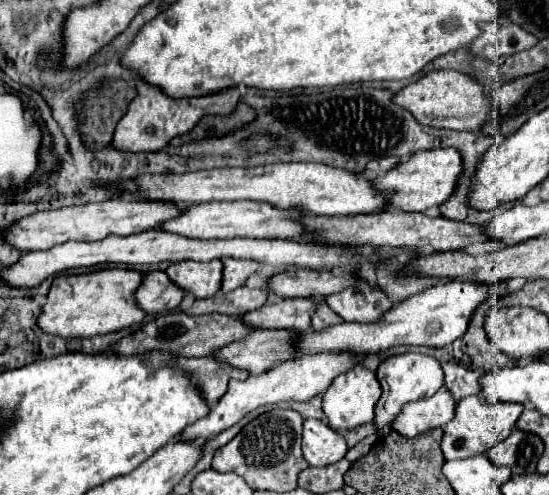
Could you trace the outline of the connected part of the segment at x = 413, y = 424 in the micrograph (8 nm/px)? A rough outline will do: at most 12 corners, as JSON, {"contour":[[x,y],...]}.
{"contour":[[446,388],[432,398],[410,402],[392,430],[416,438],[454,418]]}

